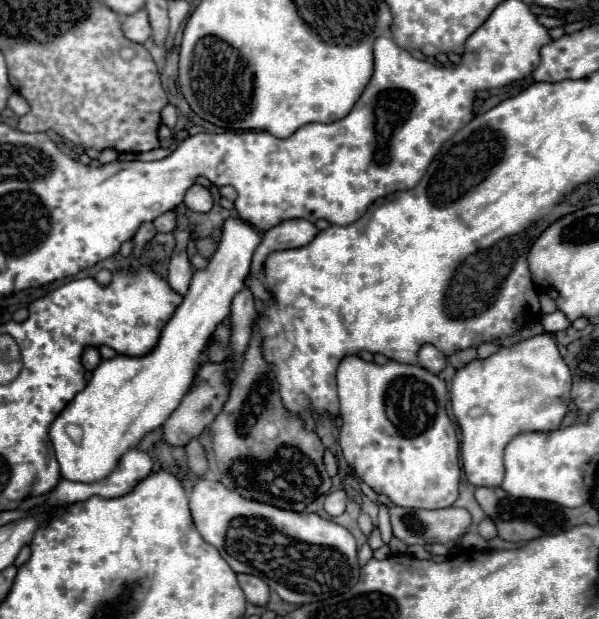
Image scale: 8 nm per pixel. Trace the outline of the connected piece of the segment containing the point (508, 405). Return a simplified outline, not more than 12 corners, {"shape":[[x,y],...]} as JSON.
{"shape":[[543,333],[451,383],[461,459],[499,487],[519,433],[559,429],[571,371]]}

